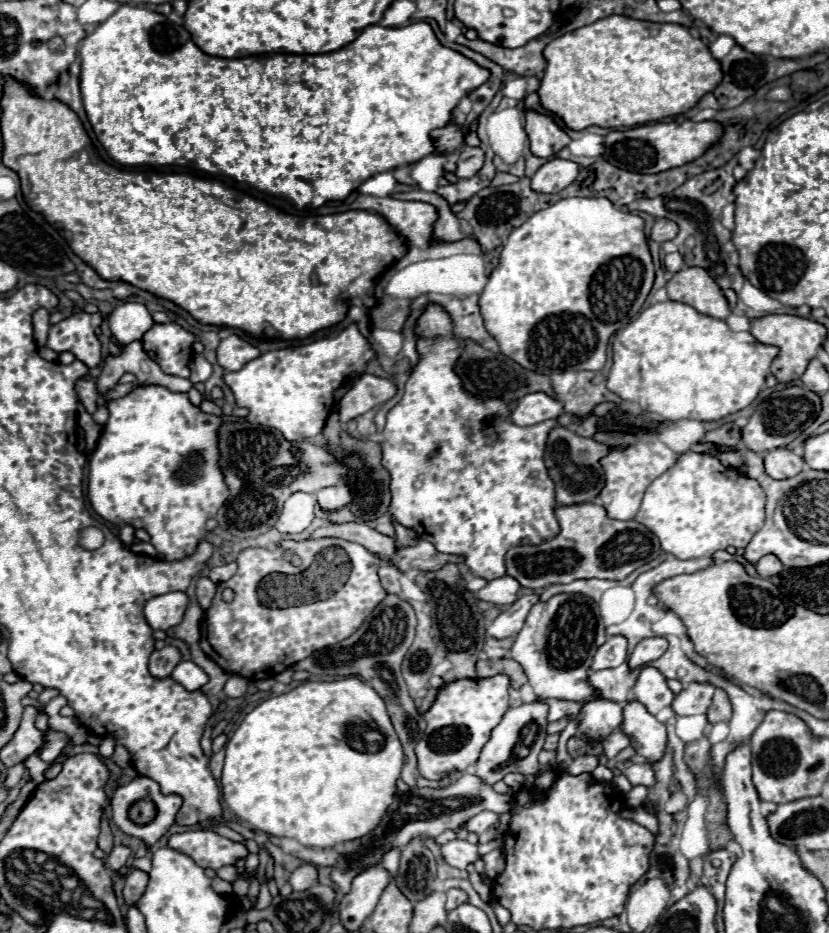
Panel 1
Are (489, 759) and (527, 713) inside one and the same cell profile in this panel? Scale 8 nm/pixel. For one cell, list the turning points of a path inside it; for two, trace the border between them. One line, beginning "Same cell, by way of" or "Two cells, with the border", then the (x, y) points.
Same cell, by way of (493, 758), (504, 745)

